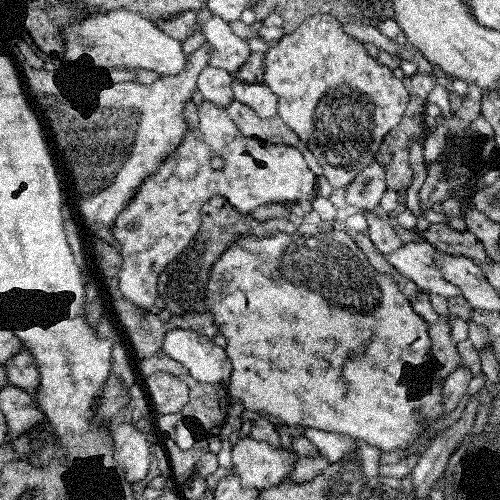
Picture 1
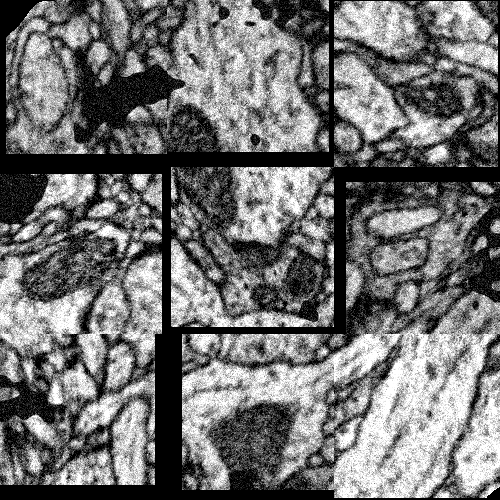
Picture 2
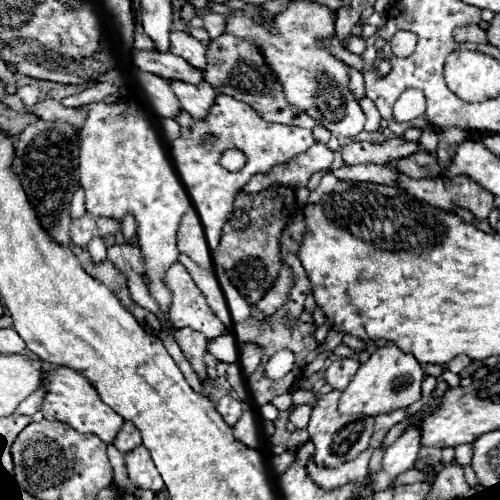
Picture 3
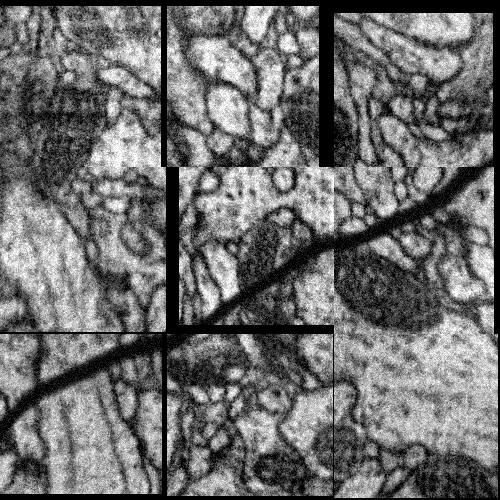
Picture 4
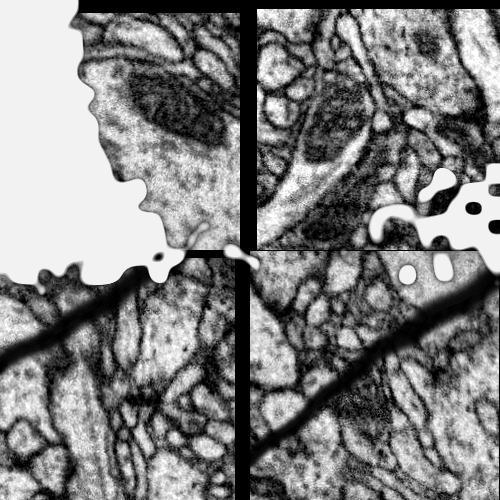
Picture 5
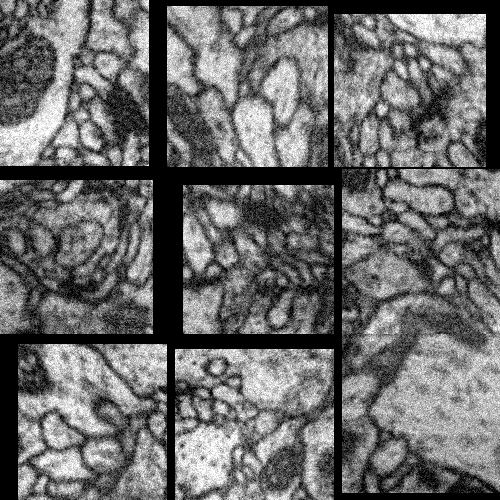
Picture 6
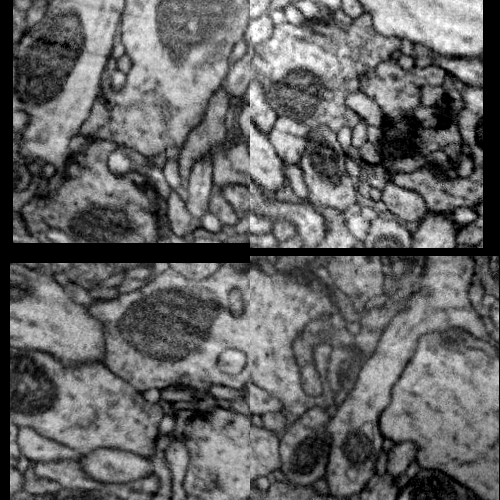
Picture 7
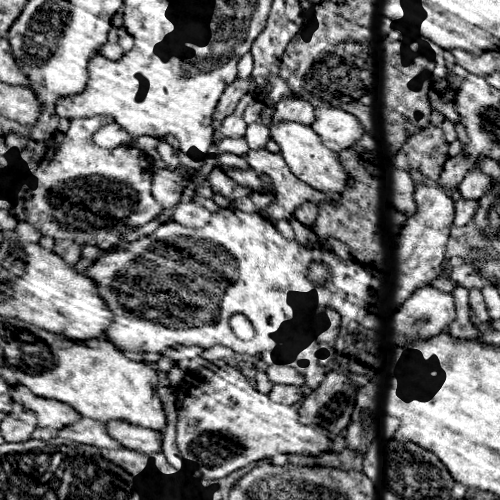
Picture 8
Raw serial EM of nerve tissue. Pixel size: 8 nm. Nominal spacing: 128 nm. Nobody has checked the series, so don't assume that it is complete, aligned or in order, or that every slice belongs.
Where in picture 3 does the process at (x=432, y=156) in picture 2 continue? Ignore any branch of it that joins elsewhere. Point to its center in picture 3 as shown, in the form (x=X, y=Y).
(x=300, y=415)

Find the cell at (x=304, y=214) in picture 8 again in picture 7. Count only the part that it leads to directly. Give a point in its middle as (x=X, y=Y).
(x=282, y=231)

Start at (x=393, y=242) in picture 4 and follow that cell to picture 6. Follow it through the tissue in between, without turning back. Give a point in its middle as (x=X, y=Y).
(x=356, y=246)

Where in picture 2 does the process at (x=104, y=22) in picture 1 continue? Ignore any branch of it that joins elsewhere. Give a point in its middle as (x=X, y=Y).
(x=128, y=440)

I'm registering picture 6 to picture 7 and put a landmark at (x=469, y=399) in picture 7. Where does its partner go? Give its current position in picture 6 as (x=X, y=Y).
(x=482, y=389)

